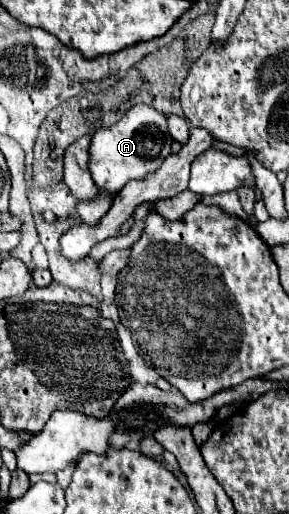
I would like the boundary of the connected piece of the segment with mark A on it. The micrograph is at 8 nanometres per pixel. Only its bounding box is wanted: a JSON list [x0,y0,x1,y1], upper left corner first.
[89,105,173,193]

